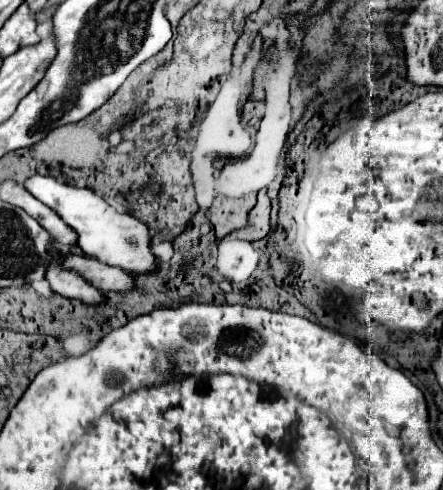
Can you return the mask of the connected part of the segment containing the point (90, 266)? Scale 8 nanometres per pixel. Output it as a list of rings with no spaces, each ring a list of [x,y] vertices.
[[[70,250],[64,252],[60,264],[62,264],[62,268],[74,270],[80,276],[84,276],[84,280],[88,280],[98,290],[104,290],[104,292],[128,292],[128,288],[132,288],[132,276],[128,272],[124,272],[120,268],[106,266],[106,264],[94,260],[94,258],[76,256]]]

